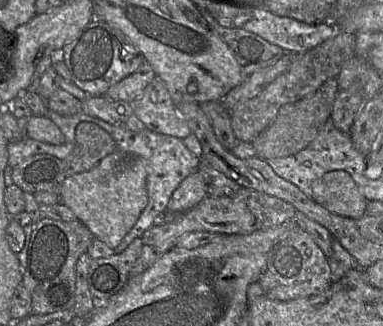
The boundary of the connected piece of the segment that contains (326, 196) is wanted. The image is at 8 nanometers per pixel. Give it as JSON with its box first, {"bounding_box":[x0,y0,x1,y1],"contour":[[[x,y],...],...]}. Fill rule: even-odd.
{"bounding_box":[311,173,367,219],"contour":[[[325,173],[311,184],[311,198],[328,211],[352,219],[365,215],[367,200],[349,173]]]}

